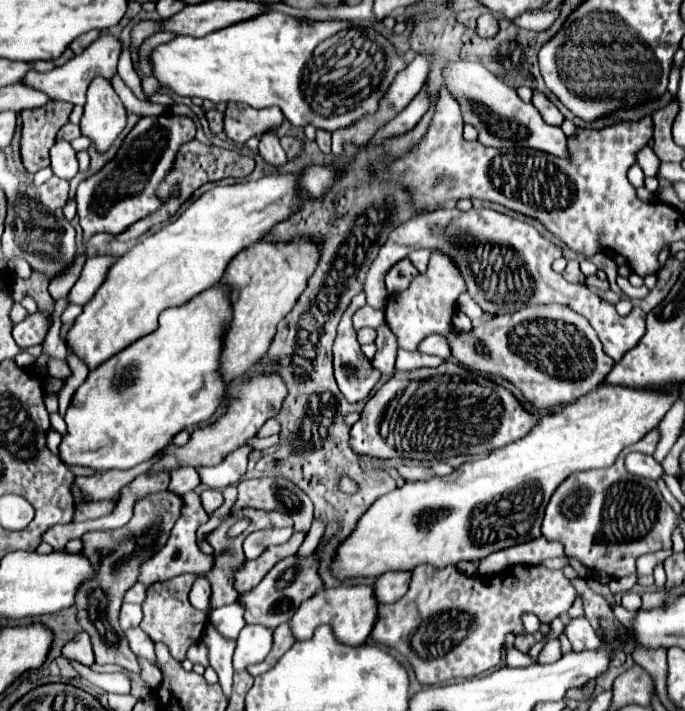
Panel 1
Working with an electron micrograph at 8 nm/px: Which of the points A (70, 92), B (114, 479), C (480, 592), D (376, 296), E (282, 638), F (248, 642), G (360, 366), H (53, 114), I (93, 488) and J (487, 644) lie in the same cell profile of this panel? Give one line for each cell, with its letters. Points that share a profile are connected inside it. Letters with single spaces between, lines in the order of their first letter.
A
B I
C J
D
E
F
G
H

